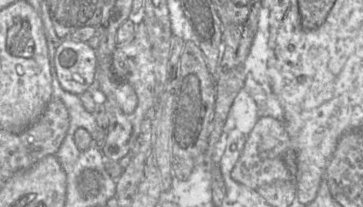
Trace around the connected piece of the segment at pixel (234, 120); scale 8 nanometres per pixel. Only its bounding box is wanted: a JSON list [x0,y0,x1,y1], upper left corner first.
[213,88,259,163]

